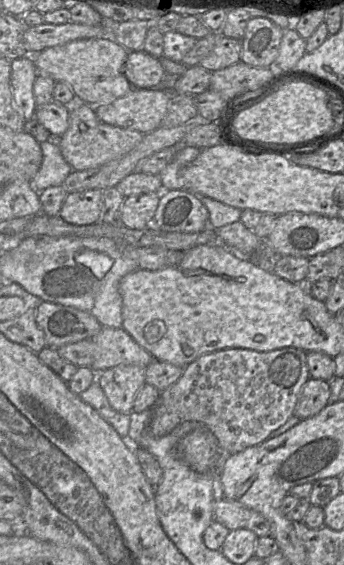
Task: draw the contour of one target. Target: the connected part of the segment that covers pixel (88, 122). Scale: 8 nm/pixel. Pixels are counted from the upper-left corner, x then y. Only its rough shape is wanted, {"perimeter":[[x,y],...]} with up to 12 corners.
{"perimeter":[[74,101],[57,139],[74,171],[104,165],[142,140]]}

